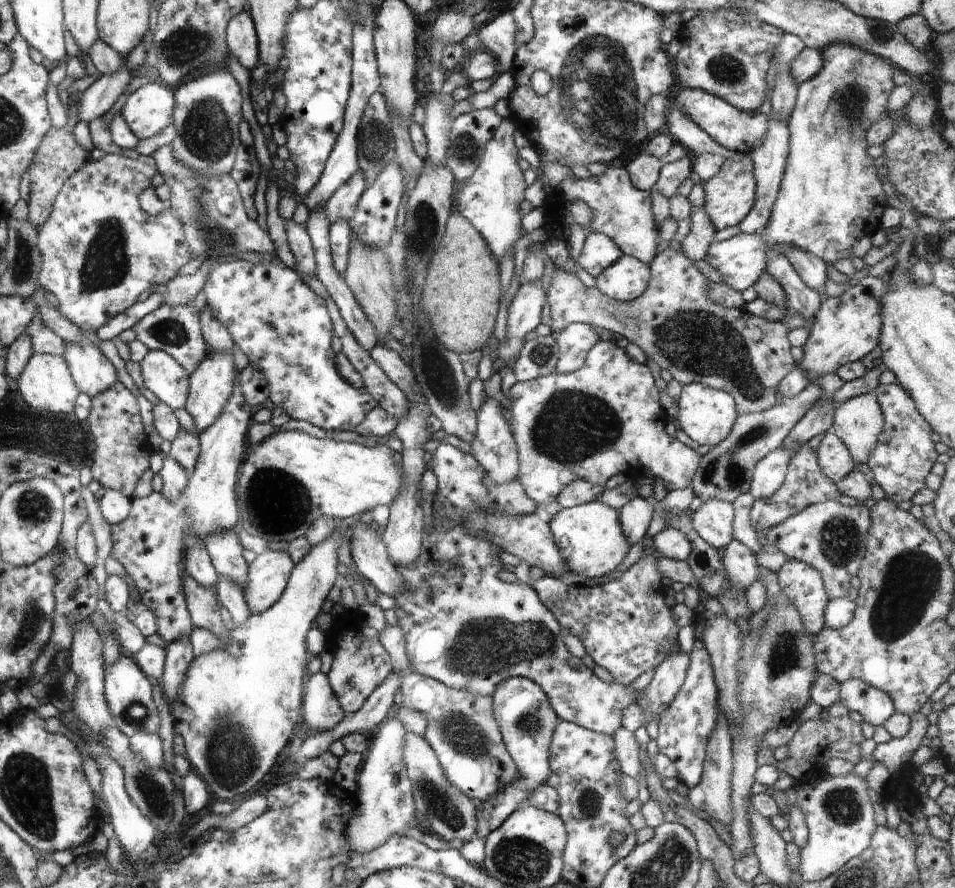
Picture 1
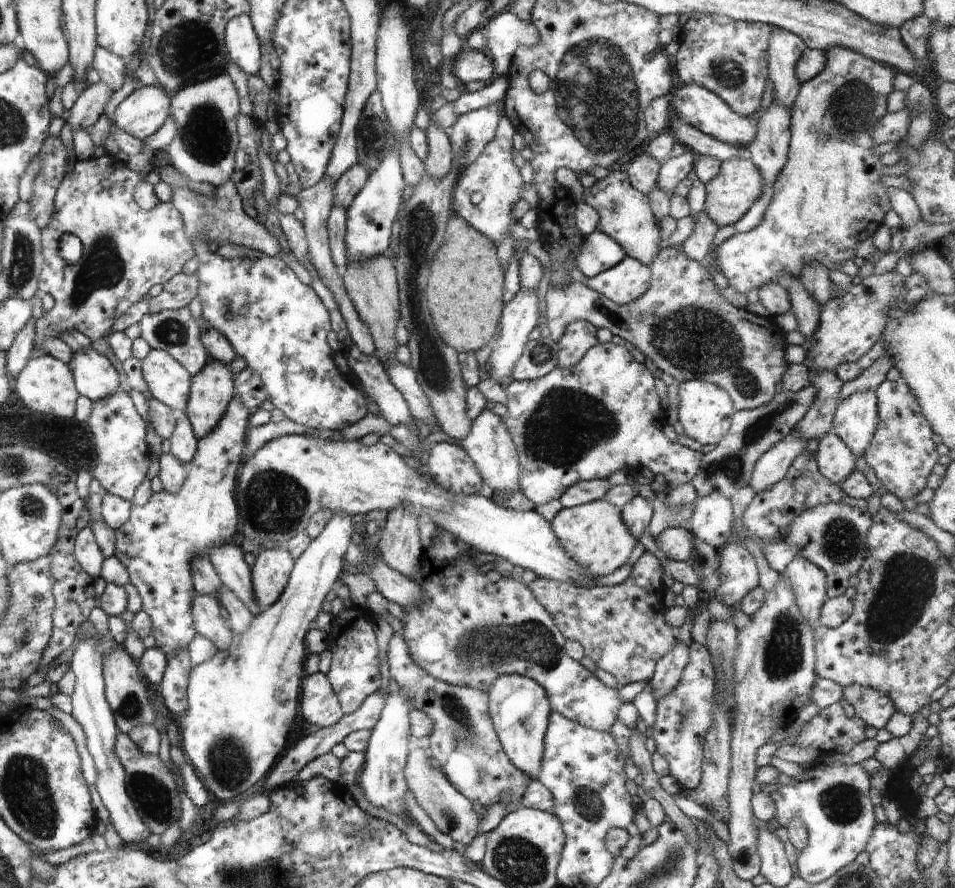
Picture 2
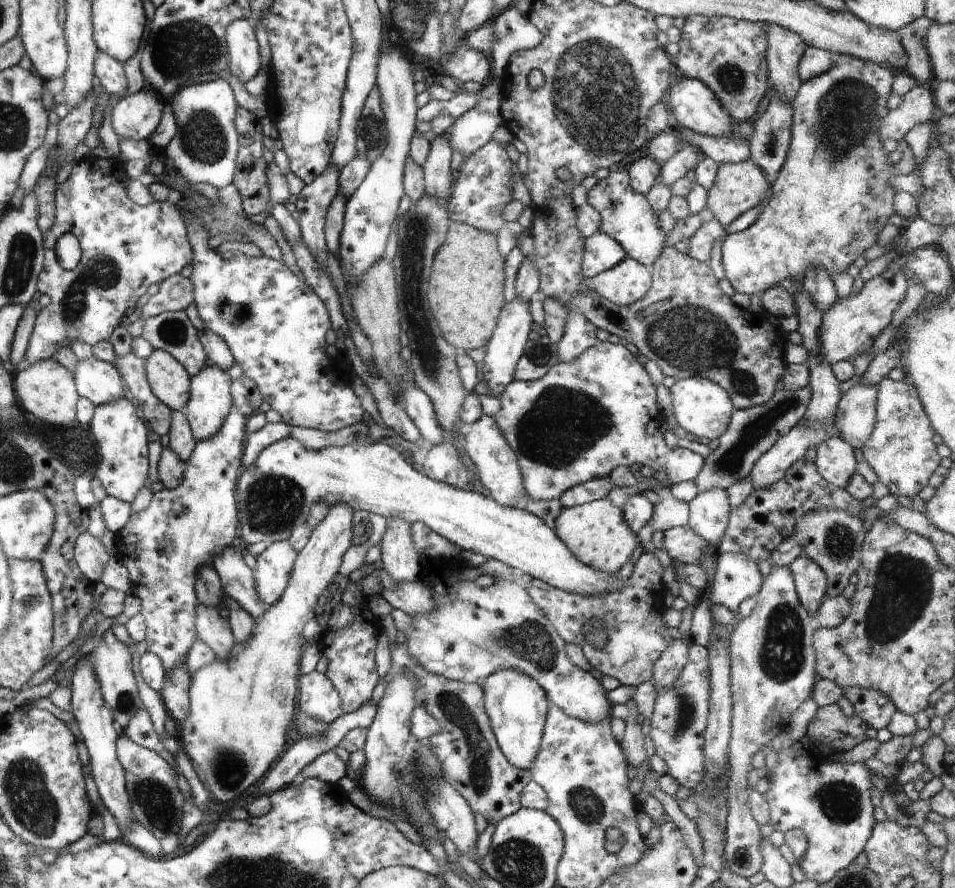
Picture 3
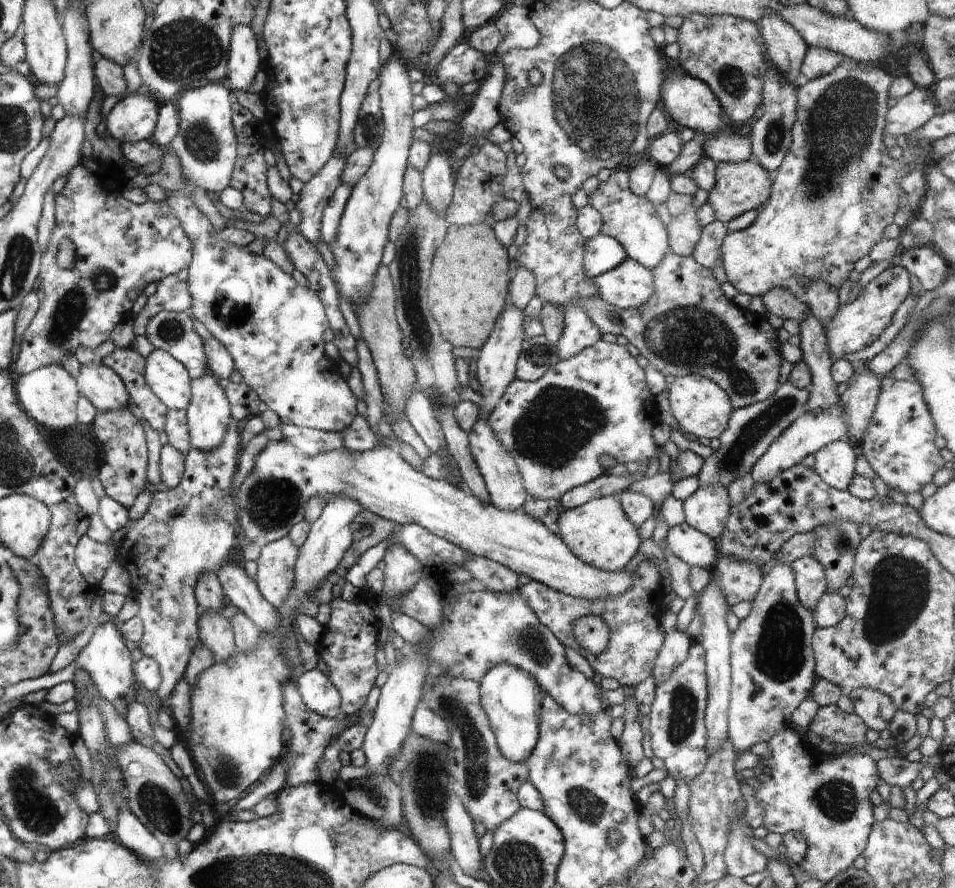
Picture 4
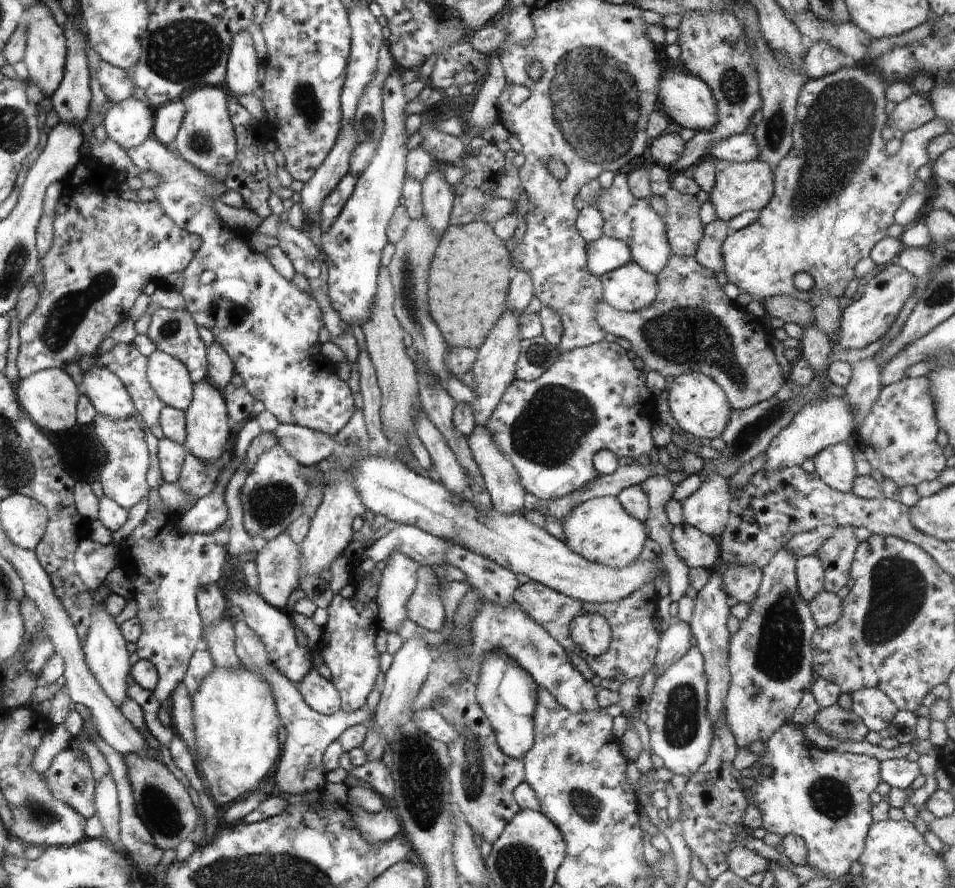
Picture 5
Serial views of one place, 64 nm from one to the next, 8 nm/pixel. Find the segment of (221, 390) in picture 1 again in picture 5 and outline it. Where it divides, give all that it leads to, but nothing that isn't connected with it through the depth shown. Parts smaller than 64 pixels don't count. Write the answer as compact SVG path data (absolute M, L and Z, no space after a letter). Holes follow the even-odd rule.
M208 378L194 384L193 398L184 414L186 440L183 445L186 450L202 462L218 460L222 456L222 452L226 452L226 446L235 428L229 421L226 402L224 402L220 390Z

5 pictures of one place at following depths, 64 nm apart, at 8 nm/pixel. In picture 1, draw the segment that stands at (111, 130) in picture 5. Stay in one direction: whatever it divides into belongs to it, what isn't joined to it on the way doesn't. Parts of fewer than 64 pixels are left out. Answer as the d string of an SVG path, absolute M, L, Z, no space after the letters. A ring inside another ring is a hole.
M156 80L128 96L120 114L138 139L152 138L171 123L175 105L173 91L168 85Z

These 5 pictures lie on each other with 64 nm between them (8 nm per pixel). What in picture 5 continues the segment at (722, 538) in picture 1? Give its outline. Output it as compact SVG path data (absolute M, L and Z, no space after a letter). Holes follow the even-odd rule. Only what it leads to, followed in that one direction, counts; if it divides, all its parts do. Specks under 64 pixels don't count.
M710 468L710 475L698 491L681 503L685 523L718 539L726 527L729 514L731 496L728 481Z

